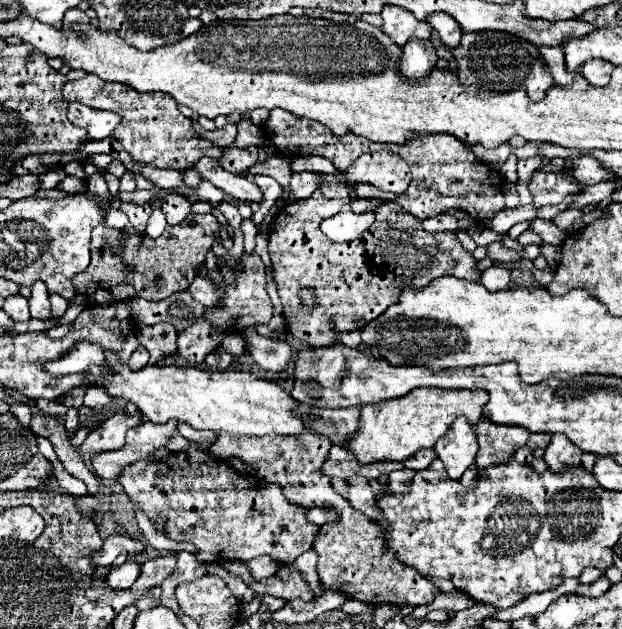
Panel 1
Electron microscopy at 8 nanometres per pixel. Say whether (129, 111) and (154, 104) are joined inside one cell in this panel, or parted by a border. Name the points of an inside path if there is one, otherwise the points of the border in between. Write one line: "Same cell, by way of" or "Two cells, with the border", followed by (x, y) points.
Same cell, by way of (144, 112)

